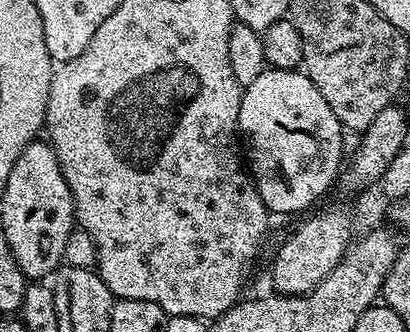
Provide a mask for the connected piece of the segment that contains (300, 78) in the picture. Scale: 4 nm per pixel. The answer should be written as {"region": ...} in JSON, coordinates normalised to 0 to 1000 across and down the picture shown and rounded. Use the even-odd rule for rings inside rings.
{"region":[[[649,205],[639,223],[622,241],[612,241],[607,259],[595,262],[588,277],[588,310],[583,313],[583,361],[578,386],[585,413],[607,437],[607,464],[602,452],[602,500],[612,515],[617,551],[627,560],[632,590],[641,602],[641,614],[656,630],[659,648],[676,645],[724,645],[732,633],[751,627],[761,608],[773,608],[802,572],[810,548],[820,551],[827,536],[827,515],[837,500],[837,476],[832,488],[832,404],[837,407],[837,383],[832,364],[817,349],[817,337],[807,337],[807,313],[798,313],[798,301],[788,301],[788,277],[778,277],[778,265],[768,265],[768,253],[754,238],[754,226],[732,208],[720,211],[671,211]]]}

